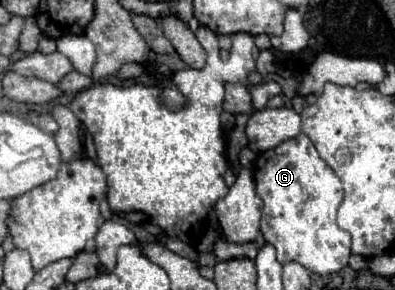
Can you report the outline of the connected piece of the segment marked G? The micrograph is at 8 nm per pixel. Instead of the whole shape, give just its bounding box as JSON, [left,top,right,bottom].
[253,134,351,274]

